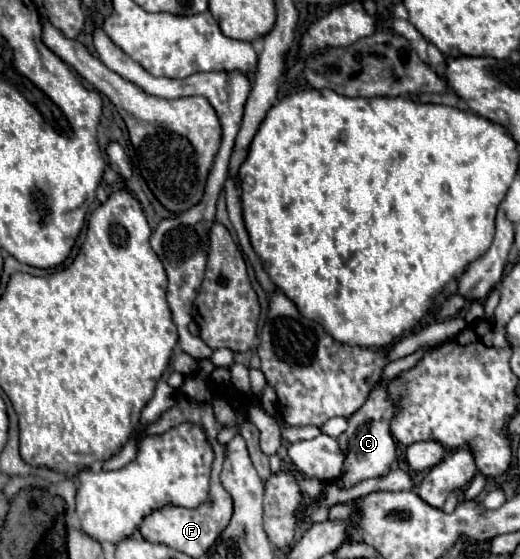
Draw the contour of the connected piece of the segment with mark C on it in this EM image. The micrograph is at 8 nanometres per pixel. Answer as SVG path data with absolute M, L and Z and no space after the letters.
M374 388L368 396L366 404L348 418L348 430L338 436L340 450L344 454L344 466L340 478L334 482L340 488L352 488L362 480L368 478L380 478L396 456L396 444L390 434L390 418L396 414L394 404L386 396L386 388Z

